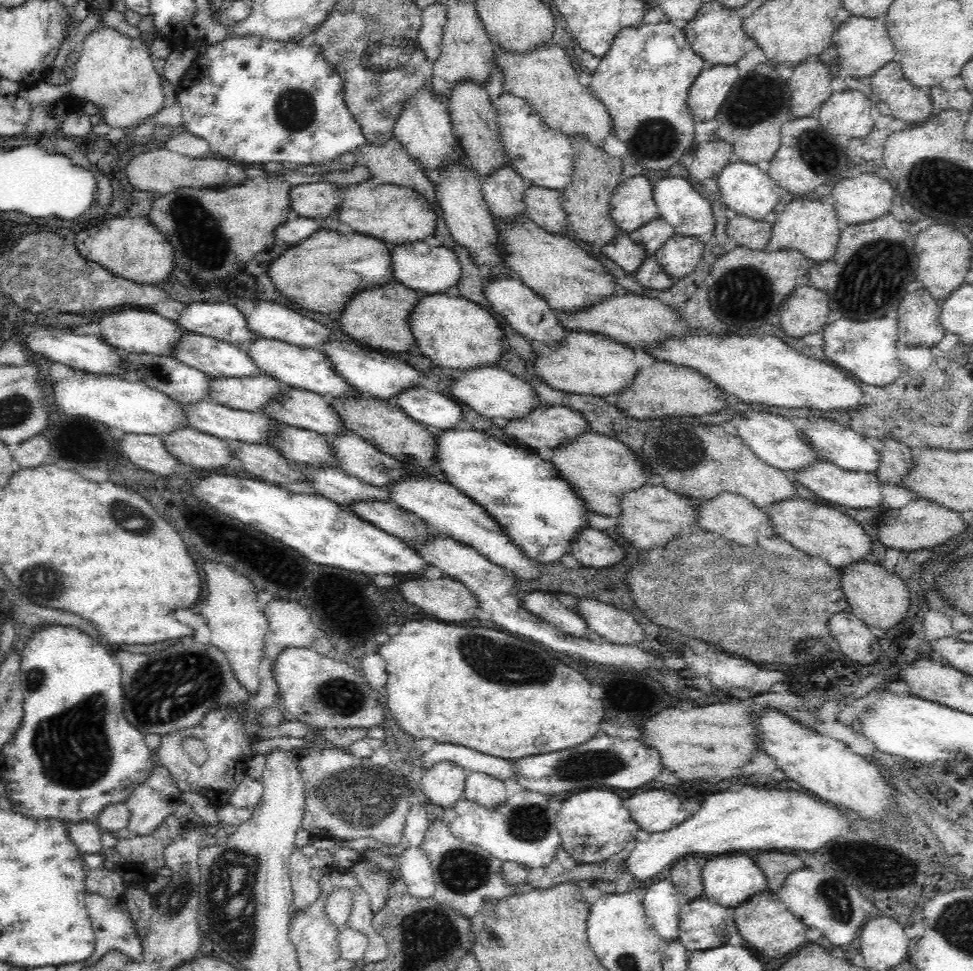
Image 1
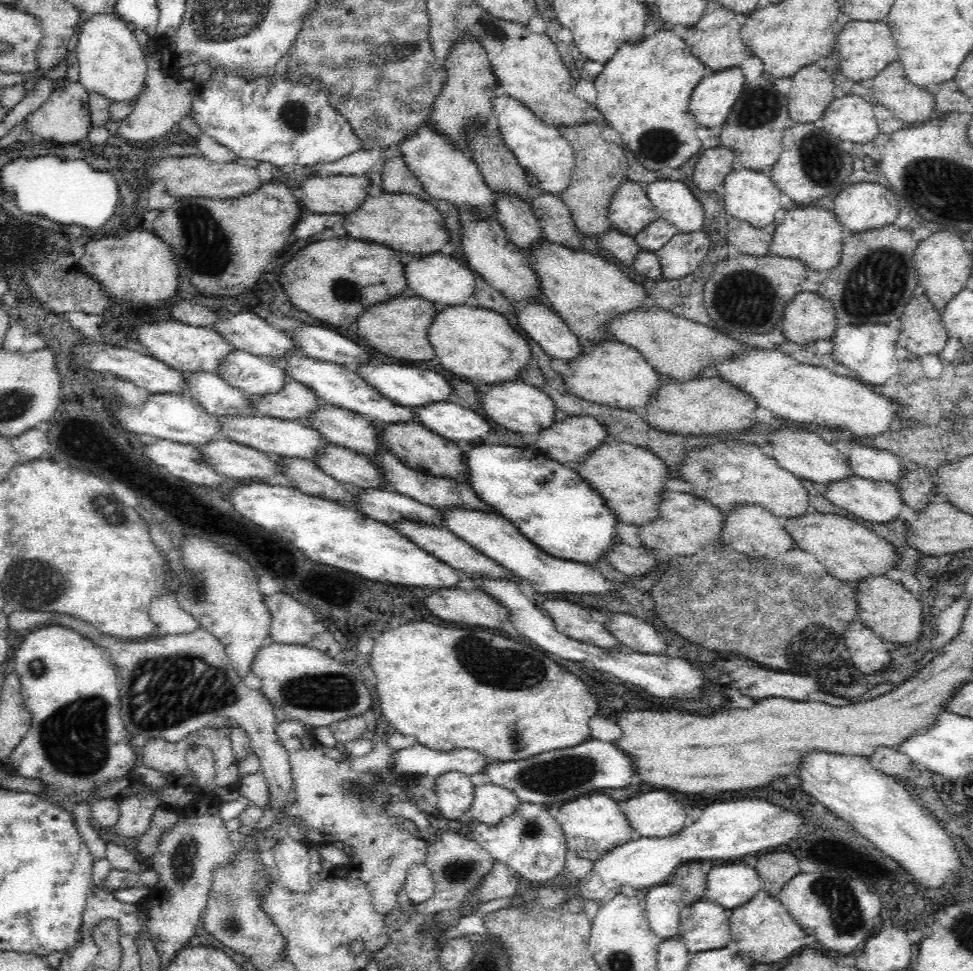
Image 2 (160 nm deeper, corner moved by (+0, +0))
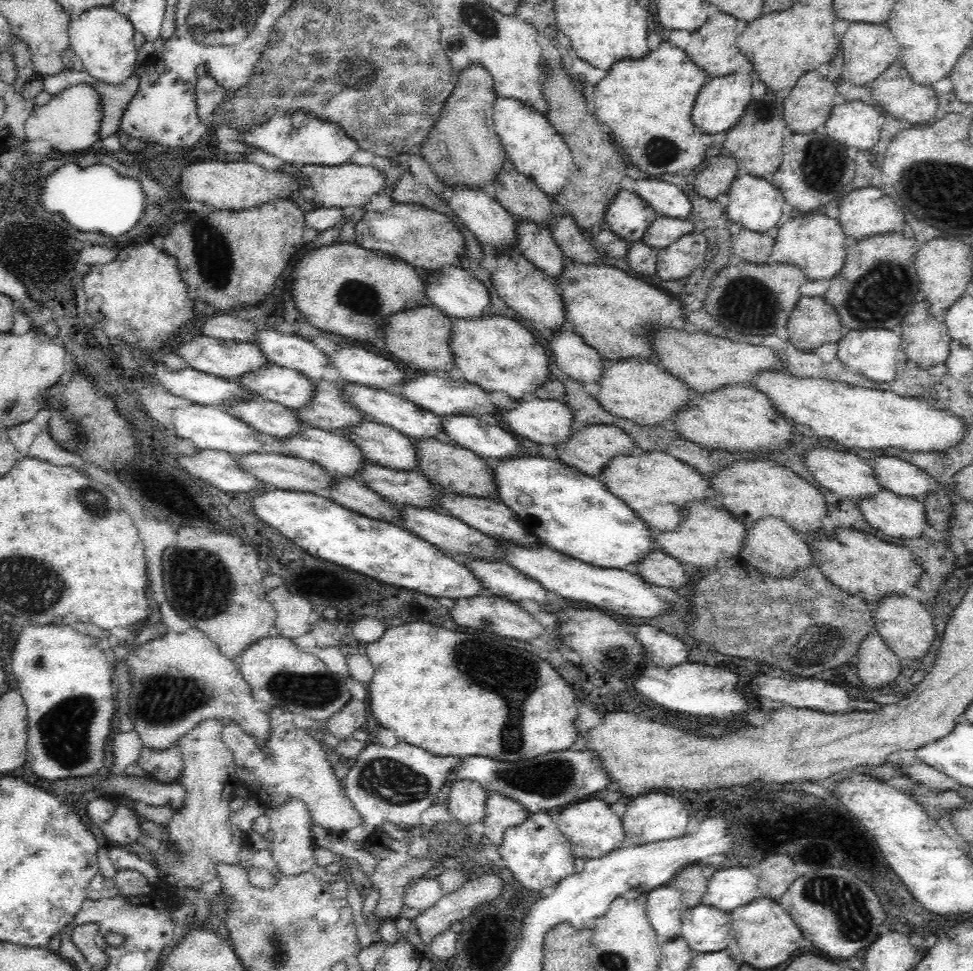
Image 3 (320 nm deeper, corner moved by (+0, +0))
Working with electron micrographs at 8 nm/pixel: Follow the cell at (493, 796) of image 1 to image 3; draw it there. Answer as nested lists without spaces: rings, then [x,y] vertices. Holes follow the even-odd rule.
[[[496,793],[487,796],[485,809],[484,841],[492,842],[497,847],[501,845],[504,833],[526,822],[530,814],[519,802]]]

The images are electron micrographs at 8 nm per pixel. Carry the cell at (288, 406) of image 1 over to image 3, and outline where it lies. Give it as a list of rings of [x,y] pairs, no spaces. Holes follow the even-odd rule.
[[[367,419],[354,427],[350,432],[344,432],[349,439],[362,451],[368,462],[374,462],[384,468],[390,468],[398,471],[418,471],[416,439],[398,432],[391,426],[384,426]]]

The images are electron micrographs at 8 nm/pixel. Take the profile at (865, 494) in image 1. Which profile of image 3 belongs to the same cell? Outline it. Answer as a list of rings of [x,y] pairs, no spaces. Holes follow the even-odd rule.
[[[882,489],[873,497],[855,502],[872,528],[894,538],[919,539],[928,524],[925,504]]]

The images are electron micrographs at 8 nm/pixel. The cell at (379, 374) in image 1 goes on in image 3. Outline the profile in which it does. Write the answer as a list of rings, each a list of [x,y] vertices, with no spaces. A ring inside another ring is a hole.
[[[425,375],[415,380],[408,379],[403,385],[397,390],[401,397],[414,404],[420,404],[441,417],[452,415],[478,417],[483,414],[495,416],[498,413],[498,407],[493,403],[489,394],[477,384],[468,381],[460,383],[453,379],[444,380],[436,376]]]

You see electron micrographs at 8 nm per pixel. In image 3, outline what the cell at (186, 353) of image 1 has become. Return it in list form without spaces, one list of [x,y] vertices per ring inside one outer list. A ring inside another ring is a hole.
[[[268,363],[261,369],[243,374],[237,380],[252,395],[262,396],[292,410],[309,407],[316,387],[301,372]]]

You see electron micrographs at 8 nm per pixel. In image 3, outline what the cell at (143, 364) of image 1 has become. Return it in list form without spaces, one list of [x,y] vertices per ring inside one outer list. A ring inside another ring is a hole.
[[[262,396],[247,403],[240,401],[235,405],[223,407],[234,418],[253,426],[264,435],[268,434],[268,436],[277,438],[281,442],[309,428],[303,420],[299,419],[297,411],[276,402],[270,402]]]

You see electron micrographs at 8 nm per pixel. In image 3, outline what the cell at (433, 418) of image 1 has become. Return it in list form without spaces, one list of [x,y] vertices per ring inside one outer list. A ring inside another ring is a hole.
[[[452,415],[444,422],[443,430],[458,446],[482,458],[503,461],[522,457],[519,442],[509,429],[485,424],[478,417]]]

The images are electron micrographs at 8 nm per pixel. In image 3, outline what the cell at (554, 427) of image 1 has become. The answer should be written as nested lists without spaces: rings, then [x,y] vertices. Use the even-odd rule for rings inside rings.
[[[588,425],[584,430],[576,430],[568,442],[556,445],[558,460],[581,470],[591,477],[600,477],[607,464],[620,455],[632,455],[638,450],[633,438],[617,426]]]

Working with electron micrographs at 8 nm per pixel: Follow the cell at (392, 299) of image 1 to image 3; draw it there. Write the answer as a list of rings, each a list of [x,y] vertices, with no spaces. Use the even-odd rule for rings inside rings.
[[[428,303],[422,308],[414,308],[414,310],[390,316],[383,330],[383,340],[386,348],[404,364],[406,369],[421,370],[426,373],[436,372],[436,370],[448,372],[455,367],[449,343],[453,323],[451,318],[446,317],[437,307]]]

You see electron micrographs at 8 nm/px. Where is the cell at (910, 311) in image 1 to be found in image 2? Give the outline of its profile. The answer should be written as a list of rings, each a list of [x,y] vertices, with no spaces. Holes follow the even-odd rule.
[[[914,296],[908,302],[900,327],[898,346],[910,350],[916,356],[938,354],[946,346],[946,332],[942,311],[937,310],[928,297]]]

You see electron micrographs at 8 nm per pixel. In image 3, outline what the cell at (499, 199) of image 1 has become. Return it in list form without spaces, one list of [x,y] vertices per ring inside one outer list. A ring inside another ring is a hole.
[[[522,221],[517,223],[517,232],[517,252],[557,286],[564,276],[566,258],[552,239],[549,229],[532,221]]]

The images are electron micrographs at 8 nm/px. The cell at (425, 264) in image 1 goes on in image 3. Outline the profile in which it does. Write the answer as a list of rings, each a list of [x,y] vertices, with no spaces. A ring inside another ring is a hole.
[[[444,268],[438,274],[425,276],[427,283],[428,303],[437,307],[446,317],[452,320],[482,320],[486,318],[485,311],[490,307],[490,293],[488,289],[478,281],[472,270],[460,268]]]

